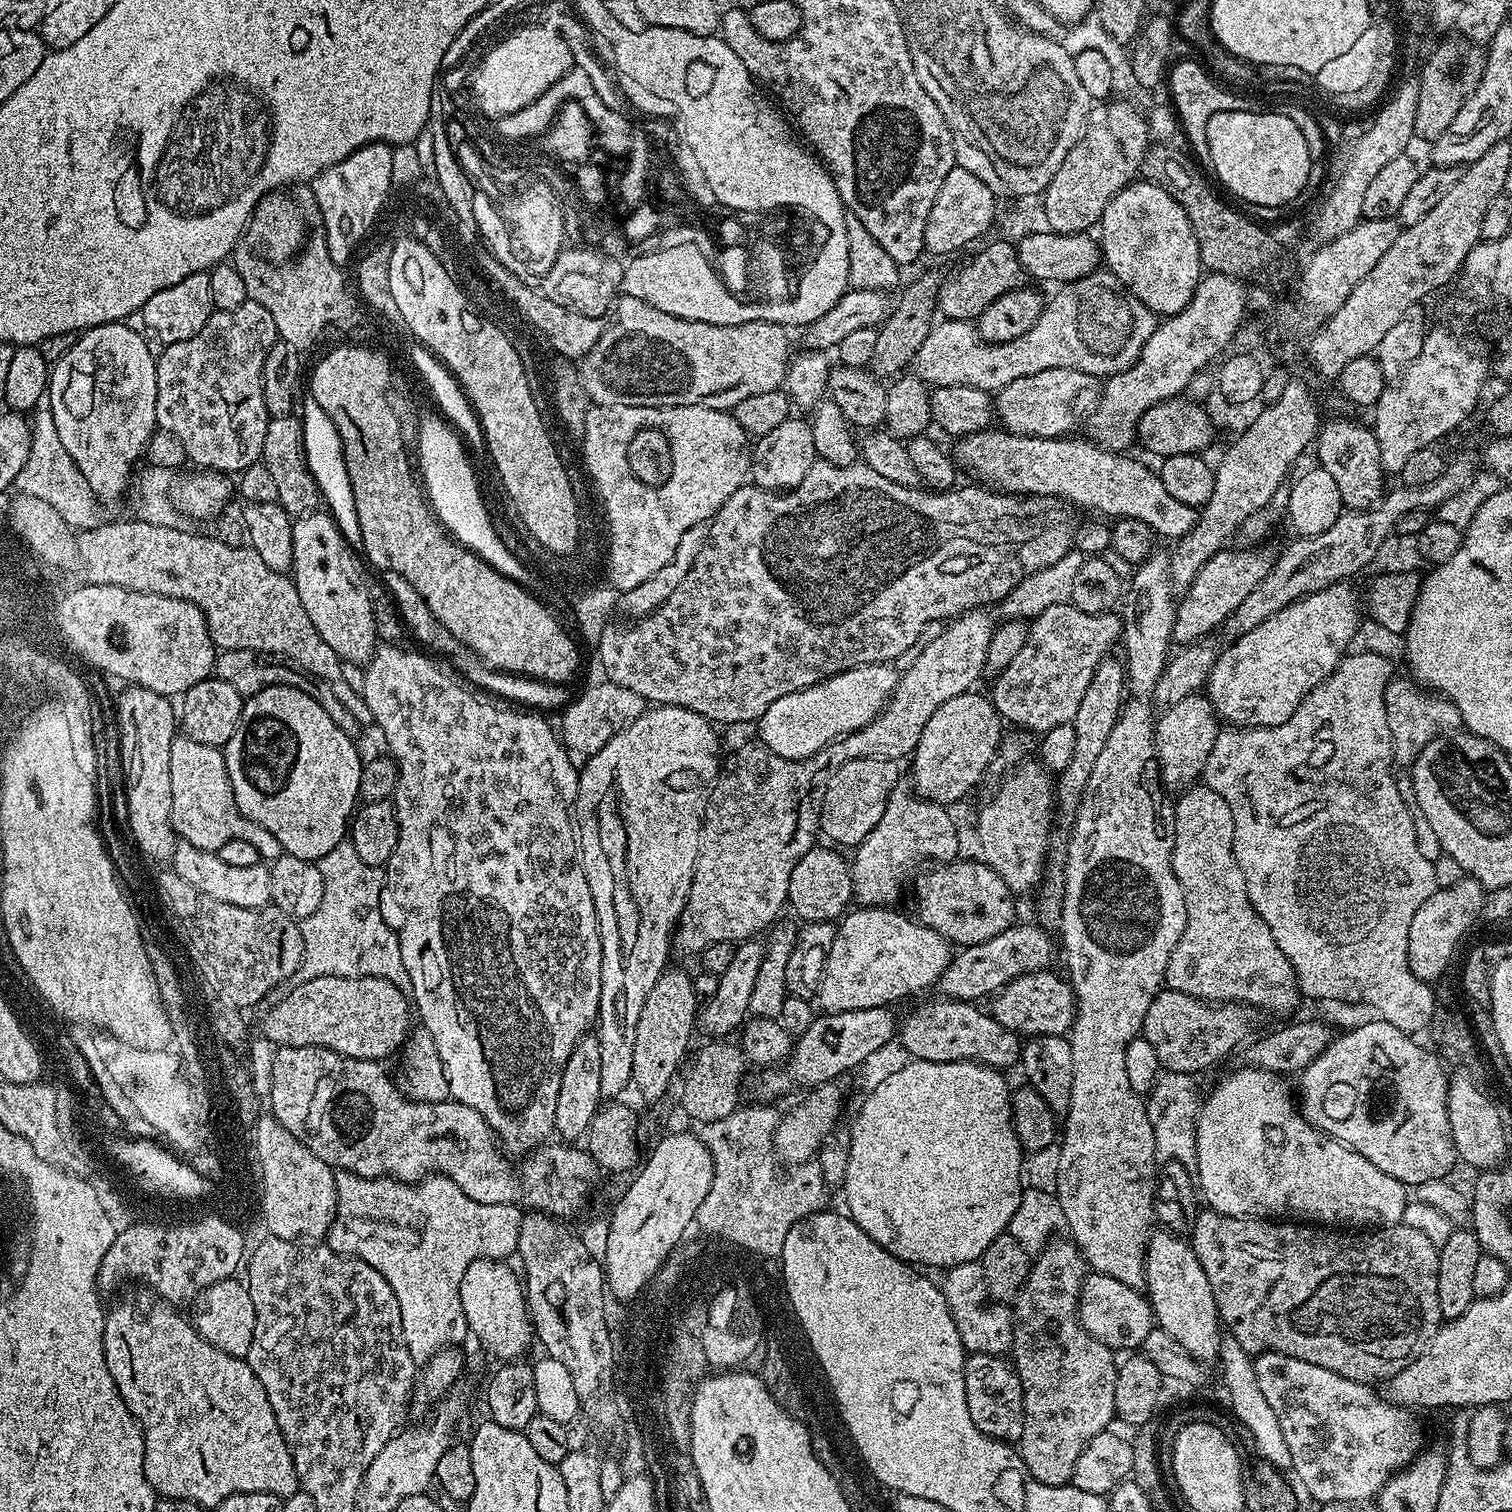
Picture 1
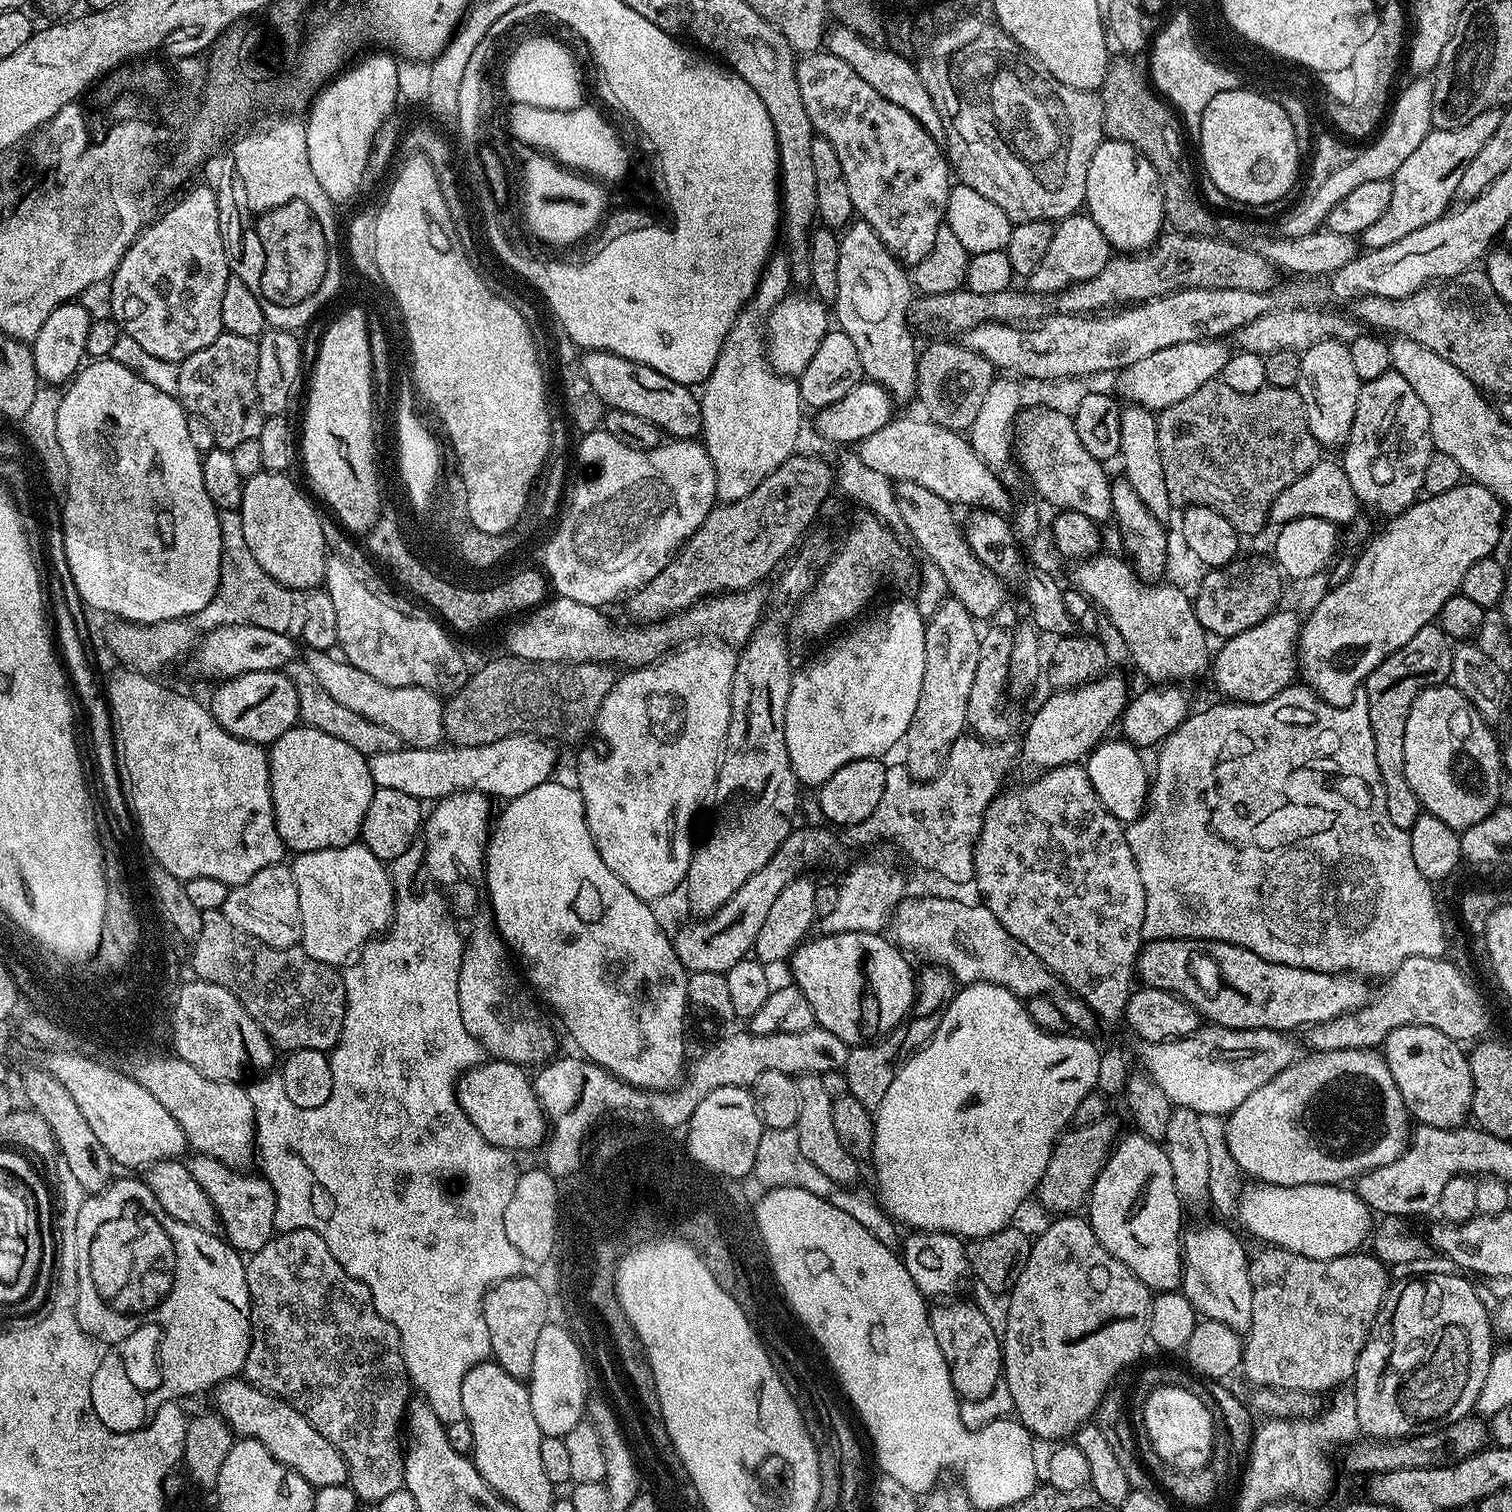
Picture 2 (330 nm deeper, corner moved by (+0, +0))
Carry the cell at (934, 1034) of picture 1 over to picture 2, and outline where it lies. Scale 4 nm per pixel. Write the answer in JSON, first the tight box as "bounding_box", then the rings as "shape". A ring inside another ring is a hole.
{"bounding_box":[790,932,917,1045],"shape":[[[875,932],[824,934],[819,937],[821,940],[805,939],[790,957],[791,979],[806,994],[817,1025],[842,1038],[846,1045],[888,1035],[912,1011],[917,973],[908,965],[909,957],[885,936]]]}

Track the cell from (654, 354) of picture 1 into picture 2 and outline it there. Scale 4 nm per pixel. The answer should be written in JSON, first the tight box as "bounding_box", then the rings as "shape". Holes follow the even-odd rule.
{"bounding_box":[766,294,830,378],"shape":[[[789,294],[782,302],[772,307],[766,321],[766,355],[772,371],[779,376],[799,378],[802,370],[810,366],[822,338],[830,330],[830,308],[825,301],[815,295],[795,296]],[[829,320],[829,324],[828,324]]]}

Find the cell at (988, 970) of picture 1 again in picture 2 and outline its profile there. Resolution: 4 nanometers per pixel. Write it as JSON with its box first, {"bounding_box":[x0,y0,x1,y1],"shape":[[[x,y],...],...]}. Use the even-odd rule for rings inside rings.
{"bounding_box":[1135,938,1370,1033],"shape":[[[1173,938],[1150,940],[1136,957],[1135,975],[1149,988],[1166,990],[1181,996],[1194,1006],[1205,1021],[1217,1028],[1269,1028],[1291,1033],[1291,1028],[1305,1029],[1313,1024],[1338,1018],[1347,1012],[1357,1012],[1370,995],[1369,981],[1355,972],[1315,972],[1305,968],[1270,962],[1237,944],[1227,944],[1219,938]]]}

